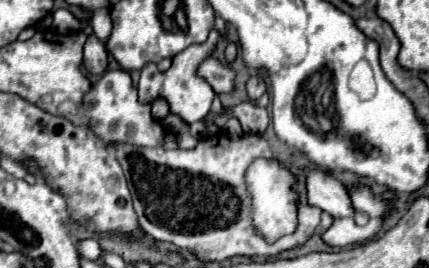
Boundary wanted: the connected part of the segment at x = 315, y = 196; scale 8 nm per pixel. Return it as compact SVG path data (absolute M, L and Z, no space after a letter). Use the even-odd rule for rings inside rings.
M308 170L306 172L306 194L308 194L308 204L318 206L324 212L328 212L332 218L354 218L358 224L368 222L368 214L354 210L350 192L348 188L330 176L328 172L322 170Z

